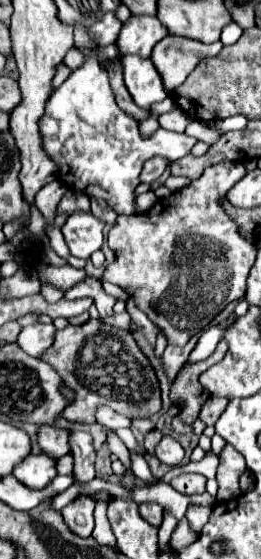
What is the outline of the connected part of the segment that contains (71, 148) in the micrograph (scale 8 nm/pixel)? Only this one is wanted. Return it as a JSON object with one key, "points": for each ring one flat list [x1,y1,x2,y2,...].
{"points":[[93,56,85,58,85,64,71,72,71,76,53,90,51,98,47,100,45,114,39,120,39,132,43,134,43,150,53,158,53,162,59,166,59,180,69,186,73,192,83,192,91,198,105,200,117,214,135,214,133,190,139,184,139,172,143,168,143,162,151,156,163,156,169,162,179,160,191,152,197,138,191,138,187,134,179,134,173,130,159,128,151,136,141,136,139,132,139,120,135,120,131,114,123,112,113,98,107,72,99,66,99,60]]}

